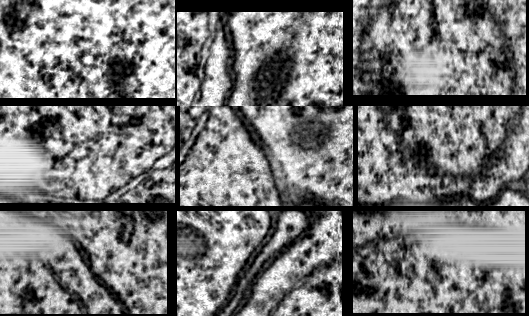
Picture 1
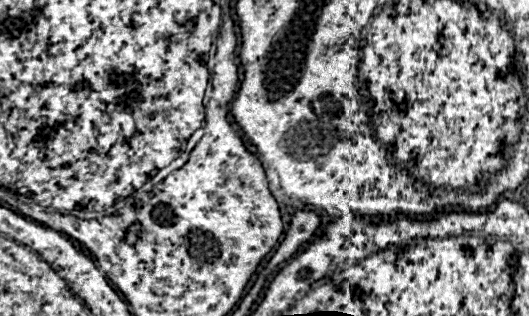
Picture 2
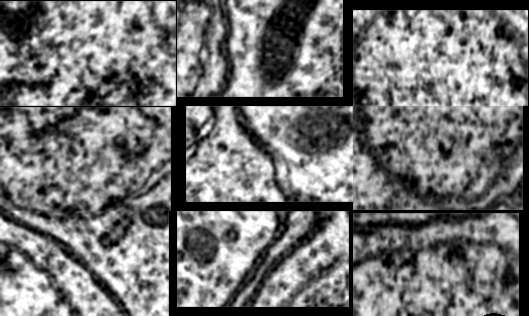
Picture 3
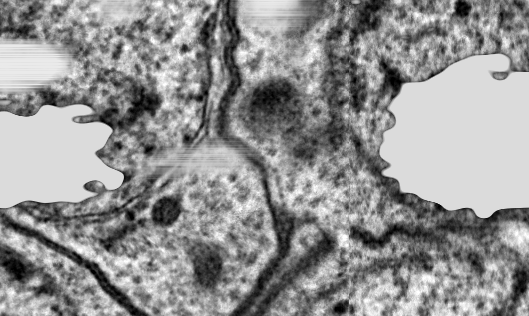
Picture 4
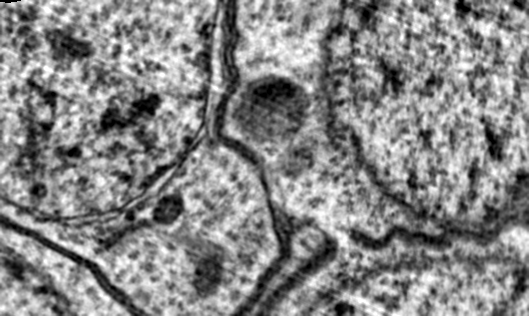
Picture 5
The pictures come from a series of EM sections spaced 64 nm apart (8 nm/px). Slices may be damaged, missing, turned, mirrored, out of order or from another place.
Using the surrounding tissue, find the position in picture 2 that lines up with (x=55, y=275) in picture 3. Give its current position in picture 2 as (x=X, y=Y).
(x=63, y=276)

